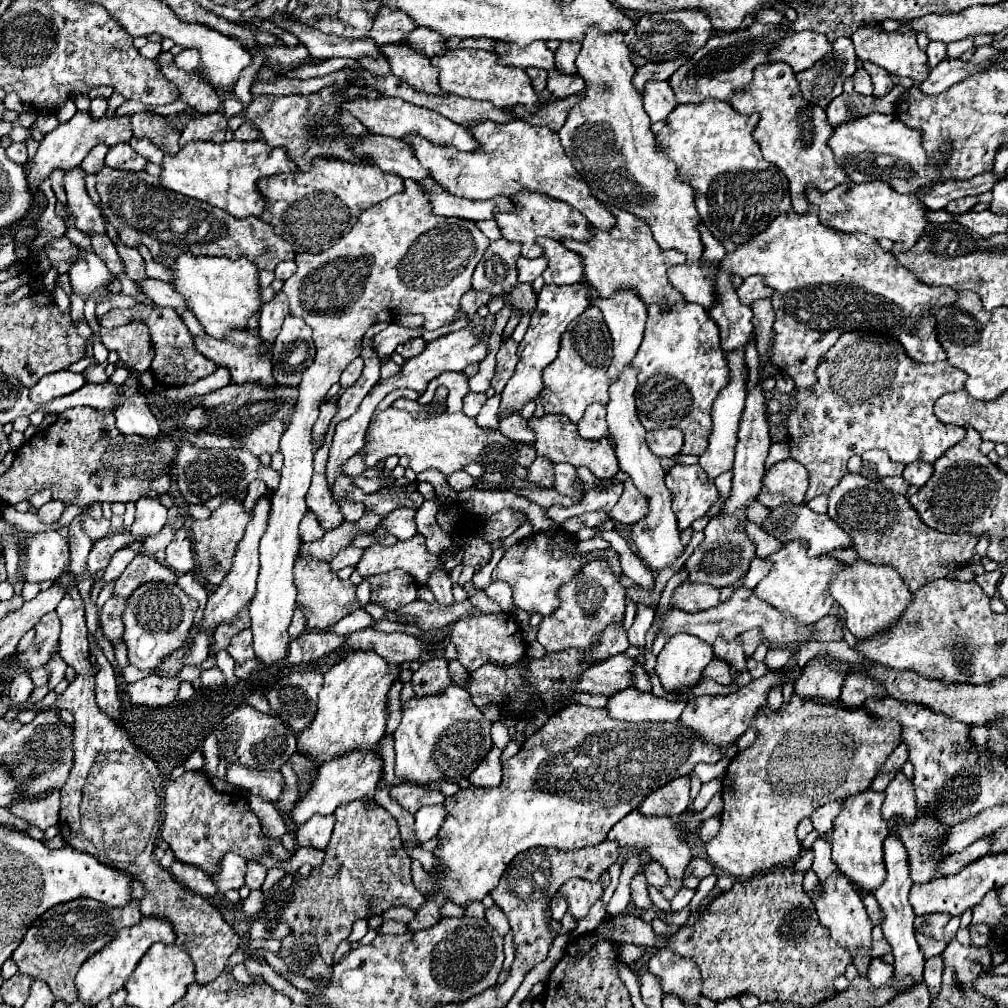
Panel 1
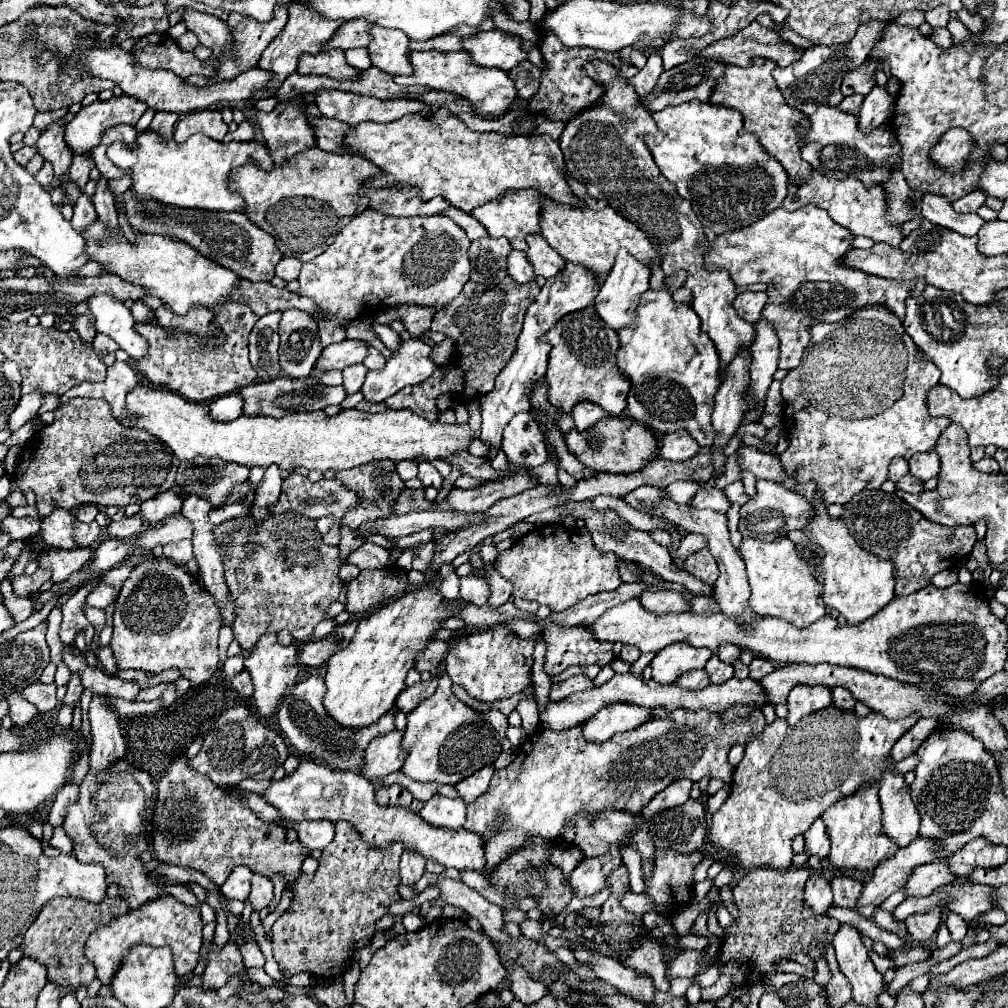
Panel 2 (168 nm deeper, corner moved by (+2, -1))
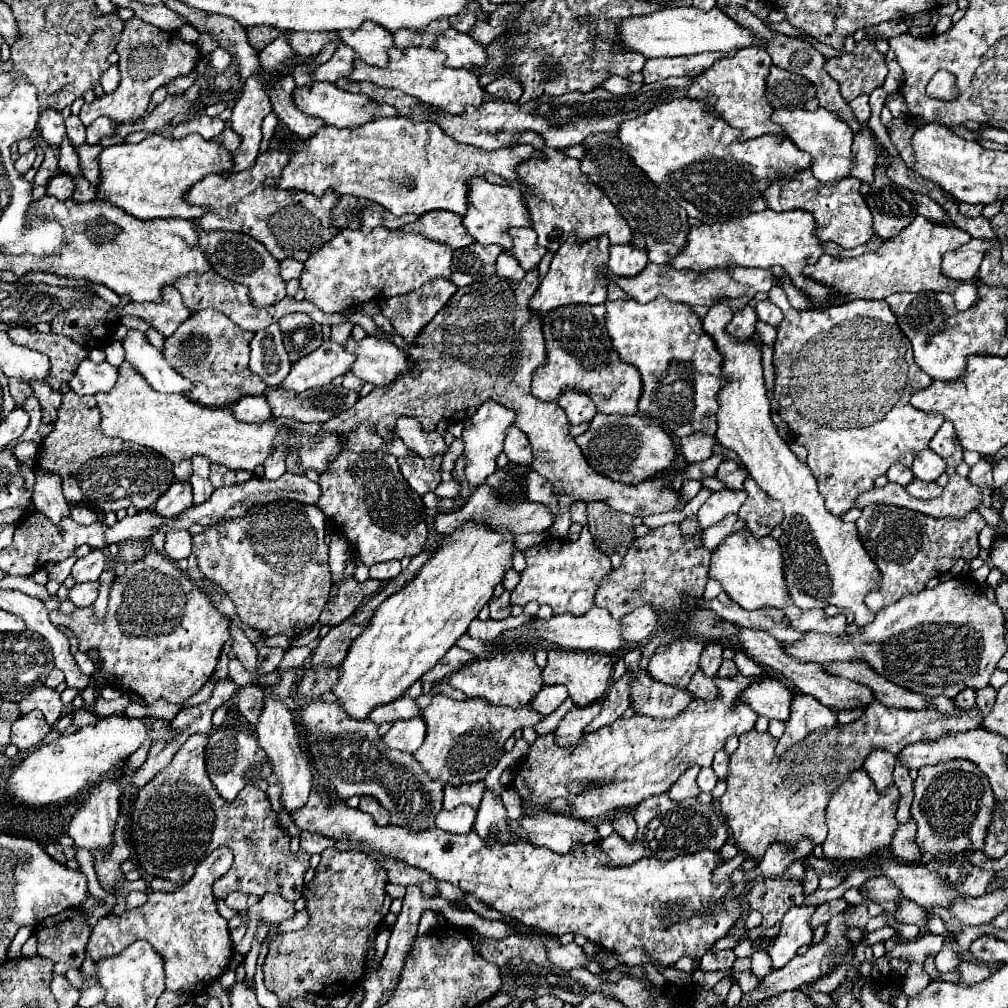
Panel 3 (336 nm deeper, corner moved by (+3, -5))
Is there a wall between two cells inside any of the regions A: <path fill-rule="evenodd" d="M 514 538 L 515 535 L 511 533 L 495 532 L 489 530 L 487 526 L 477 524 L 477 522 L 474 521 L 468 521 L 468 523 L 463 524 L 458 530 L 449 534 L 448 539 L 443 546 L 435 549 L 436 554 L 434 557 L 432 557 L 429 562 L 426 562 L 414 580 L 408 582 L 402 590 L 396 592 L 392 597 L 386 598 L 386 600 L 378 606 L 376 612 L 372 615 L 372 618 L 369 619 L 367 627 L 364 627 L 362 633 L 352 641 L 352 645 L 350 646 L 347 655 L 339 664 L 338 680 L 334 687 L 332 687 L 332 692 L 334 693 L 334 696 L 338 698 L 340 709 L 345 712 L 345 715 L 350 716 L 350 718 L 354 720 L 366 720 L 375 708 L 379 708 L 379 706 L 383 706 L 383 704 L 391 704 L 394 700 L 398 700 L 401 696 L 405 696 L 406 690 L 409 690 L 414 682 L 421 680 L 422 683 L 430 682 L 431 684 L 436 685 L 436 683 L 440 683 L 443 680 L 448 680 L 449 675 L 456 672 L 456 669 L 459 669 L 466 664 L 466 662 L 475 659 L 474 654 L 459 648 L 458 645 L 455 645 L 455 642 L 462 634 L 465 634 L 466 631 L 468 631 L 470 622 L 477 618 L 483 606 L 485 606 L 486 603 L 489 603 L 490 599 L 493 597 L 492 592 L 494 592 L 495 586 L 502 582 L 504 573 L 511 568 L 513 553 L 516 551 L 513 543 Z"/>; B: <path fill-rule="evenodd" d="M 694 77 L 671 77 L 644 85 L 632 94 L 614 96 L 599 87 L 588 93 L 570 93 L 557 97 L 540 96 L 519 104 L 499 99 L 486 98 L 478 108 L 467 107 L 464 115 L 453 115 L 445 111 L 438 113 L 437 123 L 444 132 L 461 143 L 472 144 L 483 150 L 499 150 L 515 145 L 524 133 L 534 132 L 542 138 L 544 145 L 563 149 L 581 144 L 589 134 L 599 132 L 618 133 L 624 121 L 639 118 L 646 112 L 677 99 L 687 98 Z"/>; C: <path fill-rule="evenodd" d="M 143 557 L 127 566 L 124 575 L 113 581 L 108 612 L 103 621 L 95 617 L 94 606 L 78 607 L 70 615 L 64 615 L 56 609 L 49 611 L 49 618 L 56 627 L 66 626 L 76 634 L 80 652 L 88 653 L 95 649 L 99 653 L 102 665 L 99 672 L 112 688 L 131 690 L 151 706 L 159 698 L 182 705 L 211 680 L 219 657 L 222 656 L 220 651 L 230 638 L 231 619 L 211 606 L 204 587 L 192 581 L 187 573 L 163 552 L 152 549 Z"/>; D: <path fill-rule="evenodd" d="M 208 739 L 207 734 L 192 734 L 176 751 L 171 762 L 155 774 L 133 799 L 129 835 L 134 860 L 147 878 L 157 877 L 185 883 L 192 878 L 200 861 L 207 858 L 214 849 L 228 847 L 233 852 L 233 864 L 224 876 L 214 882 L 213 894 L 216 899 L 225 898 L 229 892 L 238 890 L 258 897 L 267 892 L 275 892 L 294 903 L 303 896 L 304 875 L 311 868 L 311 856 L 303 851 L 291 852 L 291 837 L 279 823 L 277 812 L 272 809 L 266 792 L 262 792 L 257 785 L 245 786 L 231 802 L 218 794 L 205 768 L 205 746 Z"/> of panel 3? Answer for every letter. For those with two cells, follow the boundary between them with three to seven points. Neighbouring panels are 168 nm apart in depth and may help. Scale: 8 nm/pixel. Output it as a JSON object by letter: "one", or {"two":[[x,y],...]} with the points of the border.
{"A":{"two":[[454,645],[437,660],[421,679]]},"B":"one","C":"one","D":"one"}

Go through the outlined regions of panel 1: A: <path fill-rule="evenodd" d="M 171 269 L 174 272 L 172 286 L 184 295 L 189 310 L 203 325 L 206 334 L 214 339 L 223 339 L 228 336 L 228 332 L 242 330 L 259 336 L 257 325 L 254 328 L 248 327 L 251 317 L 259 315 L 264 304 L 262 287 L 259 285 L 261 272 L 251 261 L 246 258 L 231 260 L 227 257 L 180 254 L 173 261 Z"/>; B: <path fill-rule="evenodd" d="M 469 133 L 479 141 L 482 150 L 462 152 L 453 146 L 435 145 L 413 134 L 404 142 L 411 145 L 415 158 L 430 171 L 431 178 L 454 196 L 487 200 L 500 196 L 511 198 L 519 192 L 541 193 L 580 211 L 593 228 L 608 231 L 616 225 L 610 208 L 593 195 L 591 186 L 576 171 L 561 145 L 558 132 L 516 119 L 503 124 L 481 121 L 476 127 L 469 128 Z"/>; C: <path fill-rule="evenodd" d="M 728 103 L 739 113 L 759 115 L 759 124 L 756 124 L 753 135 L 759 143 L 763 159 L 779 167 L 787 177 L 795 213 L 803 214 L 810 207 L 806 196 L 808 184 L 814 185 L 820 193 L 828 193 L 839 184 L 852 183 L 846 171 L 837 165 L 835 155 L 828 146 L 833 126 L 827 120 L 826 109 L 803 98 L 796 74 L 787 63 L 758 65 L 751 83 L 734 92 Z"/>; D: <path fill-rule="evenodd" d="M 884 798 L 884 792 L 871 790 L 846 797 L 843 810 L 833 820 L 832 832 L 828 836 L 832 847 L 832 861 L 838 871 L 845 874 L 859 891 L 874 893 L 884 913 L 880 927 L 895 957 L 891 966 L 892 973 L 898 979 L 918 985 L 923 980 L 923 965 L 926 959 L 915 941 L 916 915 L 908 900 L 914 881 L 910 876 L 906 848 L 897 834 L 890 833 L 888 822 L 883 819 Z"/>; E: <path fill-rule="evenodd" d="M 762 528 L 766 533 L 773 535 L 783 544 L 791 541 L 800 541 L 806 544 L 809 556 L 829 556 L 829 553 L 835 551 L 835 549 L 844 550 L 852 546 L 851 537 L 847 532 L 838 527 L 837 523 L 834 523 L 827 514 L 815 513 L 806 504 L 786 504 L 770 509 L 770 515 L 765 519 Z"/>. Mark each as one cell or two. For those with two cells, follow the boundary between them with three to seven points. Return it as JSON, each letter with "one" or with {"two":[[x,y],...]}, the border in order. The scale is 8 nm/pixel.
{"A":"one","B":"one","C":"one","D":{"two":[[889,831],[882,843],[885,878],[874,892]]},"E":"one"}

